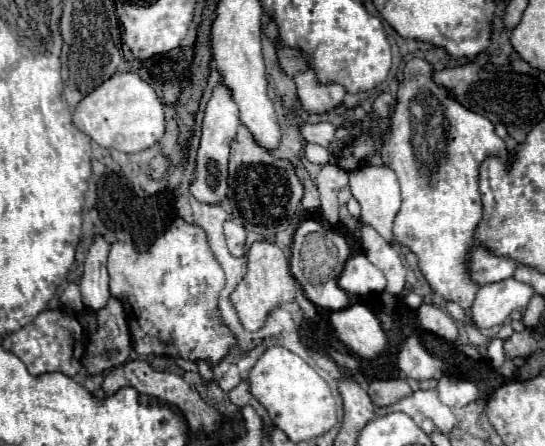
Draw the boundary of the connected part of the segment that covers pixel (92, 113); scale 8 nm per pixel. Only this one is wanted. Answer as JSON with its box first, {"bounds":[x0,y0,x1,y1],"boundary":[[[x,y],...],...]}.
{"bounds":[72,72,164,152],"boundary":[[[116,72],[92,94],[82,98],[72,114],[74,126],[90,136],[96,144],[104,148],[114,148],[120,152],[142,152],[154,146],[164,136],[164,110],[152,90],[138,74]]]}

